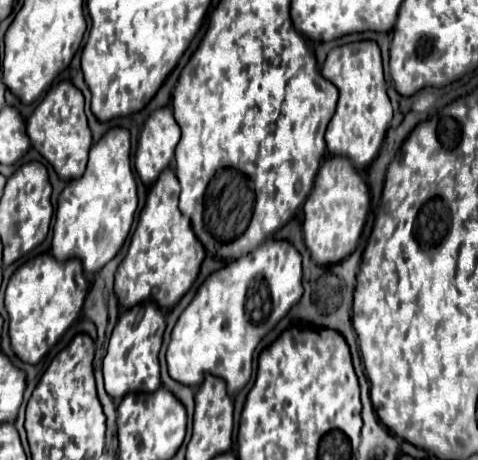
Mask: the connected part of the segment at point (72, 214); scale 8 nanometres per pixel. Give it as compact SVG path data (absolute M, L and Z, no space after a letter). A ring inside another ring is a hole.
M112 128L92 146L84 176L68 182L58 198L52 236L54 258L60 262L78 258L88 274L98 272L122 248L134 222L136 206L136 180L130 168L130 132L126 128ZM100 230L102 236L98 240Z

